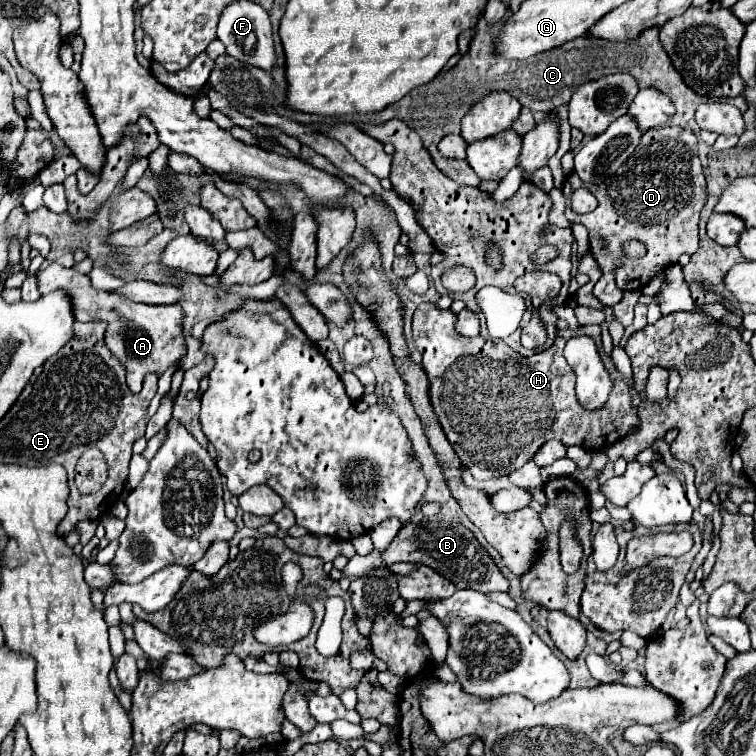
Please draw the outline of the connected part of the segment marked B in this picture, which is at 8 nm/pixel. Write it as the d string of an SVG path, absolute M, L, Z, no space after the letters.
M410 522L410 526L404 526L394 542L388 546L388 550L382 554L386 564L394 562L422 562L444 578L448 578L456 588L470 588L482 594L490 592L508 592L510 582L500 572L496 562L490 558L490 554L482 548L482 544L474 538L474 534L460 526L458 522Z

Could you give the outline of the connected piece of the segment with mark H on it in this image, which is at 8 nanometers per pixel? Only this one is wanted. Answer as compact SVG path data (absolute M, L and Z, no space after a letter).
M420 304L414 312L412 332L418 350L422 352L422 368L430 380L430 400L432 408L452 444L456 454L460 456L462 464L472 472L476 480L488 480L496 476L508 476L526 462L534 458L534 454L548 442L550 438L562 440L568 446L580 446L588 452L600 452L610 444L618 442L620 438L632 434L640 426L640 418L636 408L632 406L630 386L626 384L624 376L616 370L611 355L605 353L599 346L599 353L605 368L614 374L614 390L606 402L606 408L596 410L590 414L578 406L575 393L576 376L564 359L564 340L572 337L576 330L558 329L556 340L550 350L534 354L534 358L524 358L516 354L506 344L488 342L482 336L466 338L456 332L456 314L452 310L438 310L434 304Z

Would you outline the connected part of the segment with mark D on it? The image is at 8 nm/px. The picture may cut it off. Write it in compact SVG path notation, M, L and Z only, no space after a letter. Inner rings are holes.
M664 126L664 128L652 128L646 130L640 138L638 148L628 156L624 166L620 166L616 178L604 180L600 184L584 184L576 172L572 172L564 182L564 198L566 198L566 218L570 222L580 222L586 226L590 236L590 252L594 260L598 262L602 272L612 272L614 260L620 258L624 262L622 268L616 270L616 282L620 290L642 290L660 270L678 264L682 254L692 256L698 250L698 216L702 206L706 204L706 180L702 174L700 158L698 158L698 138L692 134L692 130L684 130L680 126ZM586 186L596 198L598 208L590 214L574 214L570 208L570 196L576 188ZM628 240L638 240L646 246L646 256L632 260L624 254L624 244Z

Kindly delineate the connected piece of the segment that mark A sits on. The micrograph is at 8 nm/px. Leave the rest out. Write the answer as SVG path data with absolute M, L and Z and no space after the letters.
M56 262L38 270L36 282L38 282L40 294L48 294L54 290L64 290L66 294L70 294L68 296L70 302L74 306L78 306L78 320L86 322L90 318L98 318L108 324L106 344L112 350L112 354L124 362L124 366L128 370L126 382L132 392L140 392L142 378L148 372L164 374L164 370L168 370L170 364L182 362L182 358L186 354L184 332L182 332L182 316L184 314L178 304L172 304L172 306L136 304L136 302L130 302L118 294L94 290L90 286L90 278L86 274L80 274L72 268L64 268Z

